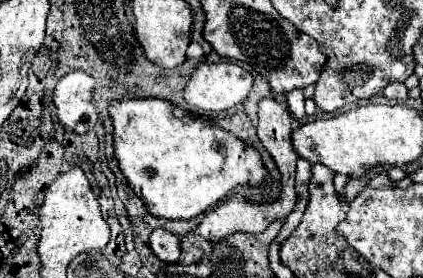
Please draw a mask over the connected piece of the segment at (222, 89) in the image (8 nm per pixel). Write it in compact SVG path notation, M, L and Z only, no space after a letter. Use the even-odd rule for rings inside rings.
M199 63L185 87L185 101L193 109L205 111L227 111L231 107L243 105L253 87L253 75L237 63Z

